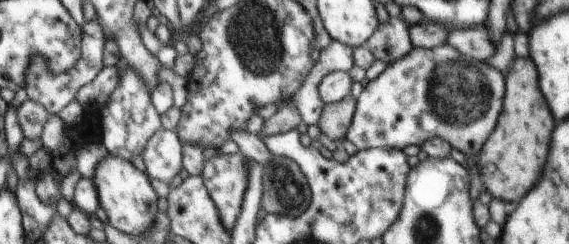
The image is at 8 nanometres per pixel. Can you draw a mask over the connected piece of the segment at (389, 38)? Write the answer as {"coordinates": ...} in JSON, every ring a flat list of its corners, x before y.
{"coordinates":[[390,16,386,23,378,24,378,29,372,33,365,45,374,53,376,59,389,66,413,48,410,26,403,17]]}

